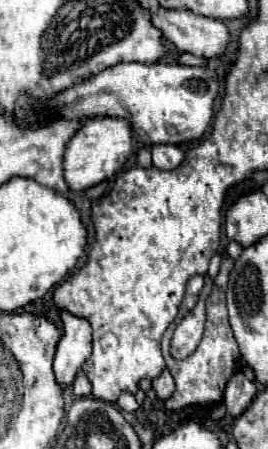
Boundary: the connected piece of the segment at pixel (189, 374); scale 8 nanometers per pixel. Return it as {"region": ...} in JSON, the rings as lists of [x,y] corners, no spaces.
{"region":[[[222,260],[222,266],[224,266],[224,270],[214,278],[214,292],[206,300],[206,326],[204,326],[204,336],[202,336],[198,348],[184,360],[174,360],[172,354],[170,354],[172,332],[180,324],[184,314],[190,310],[190,306],[194,308],[194,304],[196,304],[196,300],[200,296],[200,290],[204,286],[204,278],[202,276],[192,276],[190,278],[188,288],[186,288],[186,296],[184,296],[184,302],[182,302],[182,308],[180,308],[180,314],[176,316],[176,320],[164,332],[162,354],[164,354],[168,370],[172,372],[174,380],[176,380],[176,392],[172,394],[170,400],[166,400],[166,410],[182,410],[182,408],[190,408],[190,406],[206,408],[206,406],[218,404],[222,400],[226,382],[230,380],[230,376],[238,368],[236,362],[240,358],[240,352],[238,352],[238,344],[236,344],[236,340],[232,336],[232,330],[230,330],[230,324],[228,324],[228,310],[226,310],[226,298],[224,298],[224,290],[226,290],[226,284],[228,284],[228,272],[232,268],[232,262],[230,260]]]}

